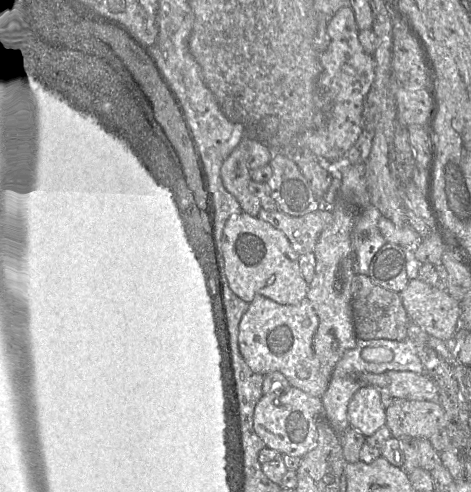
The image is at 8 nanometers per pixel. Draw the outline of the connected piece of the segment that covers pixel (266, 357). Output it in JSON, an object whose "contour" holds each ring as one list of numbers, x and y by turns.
{"contour":[[256,295,240,320,240,352,254,372,266,375,279,371,287,378,289,385,311,396,321,397,326,392,331,377,323,375,320,360,313,348,313,338,318,324,319,317,307,297,299,304,285,305]]}

